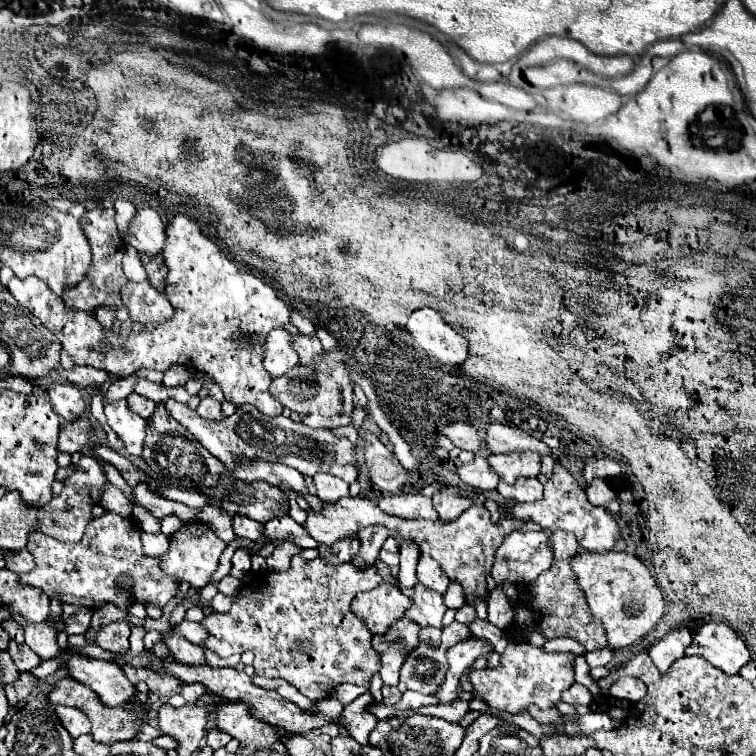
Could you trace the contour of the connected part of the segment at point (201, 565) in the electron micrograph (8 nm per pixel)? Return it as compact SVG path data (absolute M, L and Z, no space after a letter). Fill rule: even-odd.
M187 521L177 533L169 537L169 541L169 553L161 557L161 569L177 581L187 581L193 587L205 587L209 583L209 577L217 569L219 557L227 545L207 525L197 521Z

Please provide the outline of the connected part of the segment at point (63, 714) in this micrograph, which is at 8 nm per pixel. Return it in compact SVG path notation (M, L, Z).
M57 707L57 715L73 739L83 733L91 733L91 721L87 719L87 715L83 715L83 711L75 707Z

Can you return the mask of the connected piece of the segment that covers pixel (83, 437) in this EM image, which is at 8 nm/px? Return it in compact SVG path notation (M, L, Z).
M85 417L77 419L75 423L65 423L59 431L59 441L57 441L57 451L63 453L81 453L91 447L89 437L93 435L93 429Z

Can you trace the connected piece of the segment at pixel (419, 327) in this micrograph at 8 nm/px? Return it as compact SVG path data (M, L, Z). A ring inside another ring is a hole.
M429 307L417 309L409 315L407 331L431 357L439 359L445 365L457 365L467 359L467 339Z

